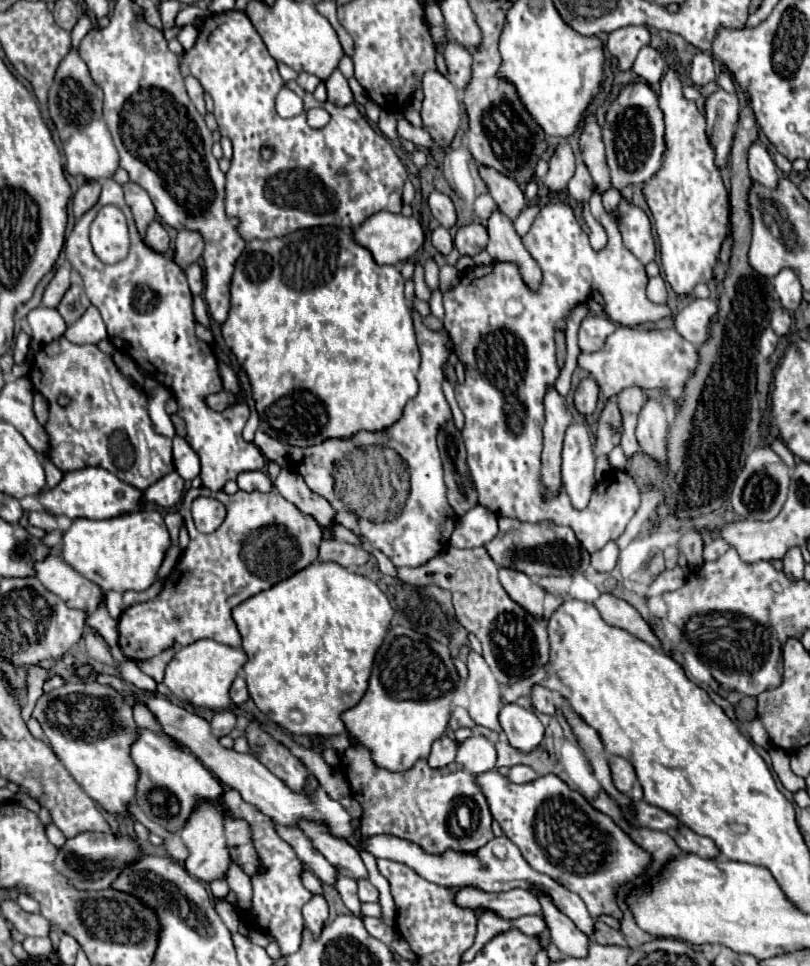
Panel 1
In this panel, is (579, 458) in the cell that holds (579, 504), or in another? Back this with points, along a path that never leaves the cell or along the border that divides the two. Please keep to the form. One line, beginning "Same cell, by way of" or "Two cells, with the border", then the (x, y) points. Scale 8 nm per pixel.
Same cell, by way of (576, 481)

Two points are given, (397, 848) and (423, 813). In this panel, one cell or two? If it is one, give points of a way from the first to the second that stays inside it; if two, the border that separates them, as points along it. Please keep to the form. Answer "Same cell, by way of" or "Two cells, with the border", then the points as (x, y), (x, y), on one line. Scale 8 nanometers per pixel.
Two cells, with the border (362, 840), (369, 841), (372, 836), (377, 835), (397, 836), (417, 844), (427, 853), (441, 854), (451, 849), (463, 852)

